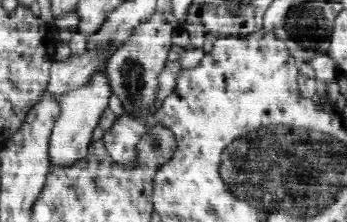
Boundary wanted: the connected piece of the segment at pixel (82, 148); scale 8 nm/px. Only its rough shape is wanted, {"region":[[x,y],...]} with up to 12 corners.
{"region":[[106,73],[59,101],[48,174],[85,159],[111,95]]}

